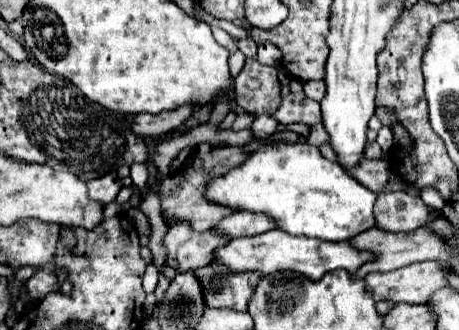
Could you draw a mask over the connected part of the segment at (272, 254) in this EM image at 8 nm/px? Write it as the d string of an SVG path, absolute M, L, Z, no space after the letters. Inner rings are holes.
M271 230L265 234L249 236L249 238L235 238L229 244L221 246L215 254L215 260L225 264L231 272L259 272L261 276L269 276L281 270L293 270L305 274L311 280L323 278L323 274L333 272L337 268L357 272L363 262L371 262L375 256L367 250L355 250L351 242L323 242L319 238L307 236L291 236L283 230Z

